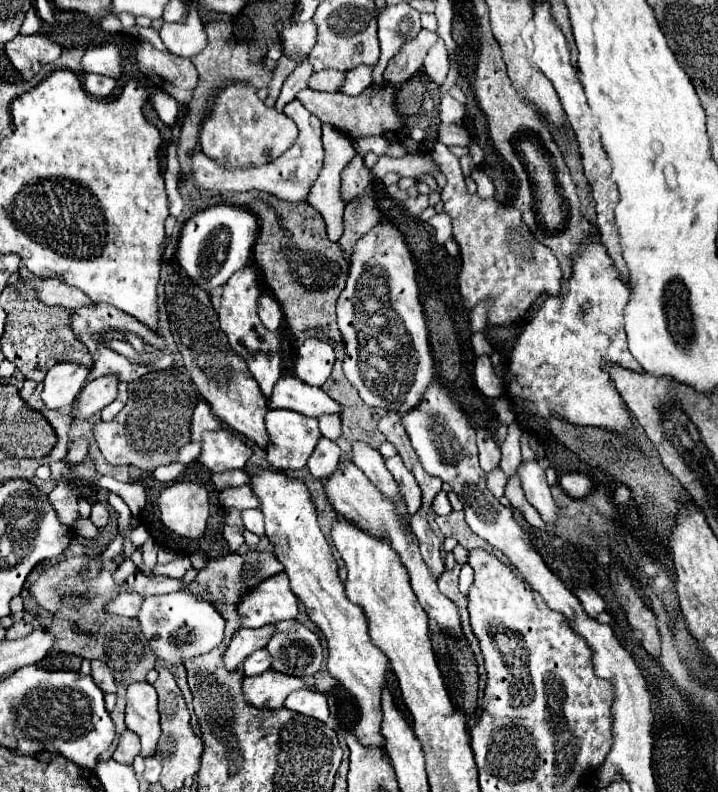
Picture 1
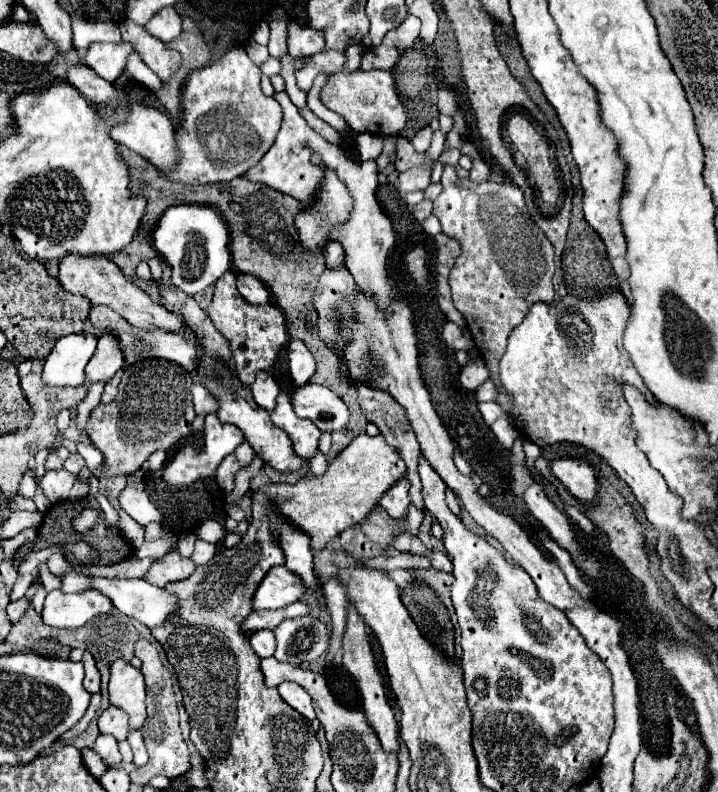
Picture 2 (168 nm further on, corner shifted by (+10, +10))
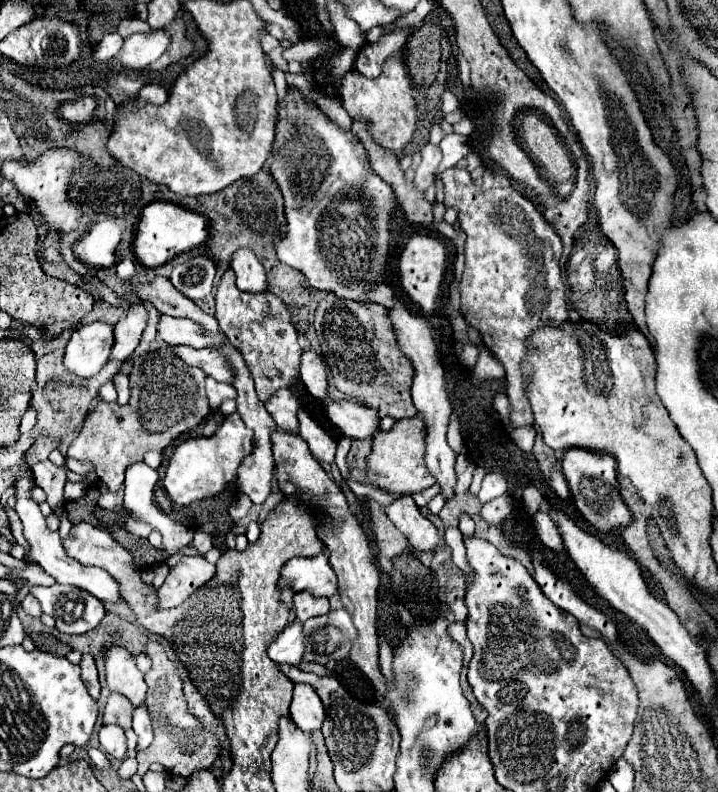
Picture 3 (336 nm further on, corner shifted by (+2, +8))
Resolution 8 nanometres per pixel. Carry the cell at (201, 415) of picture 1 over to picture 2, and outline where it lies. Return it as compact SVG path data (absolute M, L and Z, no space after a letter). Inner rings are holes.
M195 382L191 394L193 394L193 406L197 414L211 414L217 410L217 400L213 400L213 396L205 388L201 388L201 384Z

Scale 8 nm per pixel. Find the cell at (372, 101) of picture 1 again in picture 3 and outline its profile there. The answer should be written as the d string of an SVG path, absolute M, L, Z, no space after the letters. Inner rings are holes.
M397 52L391 58L387 58L387 62L383 64L381 76L377 76L375 80L369 80L357 74L355 70L347 72L341 82L341 102L343 102L343 108L353 118L371 122L373 136L383 148L401 152L415 132L417 116L415 116L415 102L413 102L413 86L411 86L407 68L403 64L403 52Z

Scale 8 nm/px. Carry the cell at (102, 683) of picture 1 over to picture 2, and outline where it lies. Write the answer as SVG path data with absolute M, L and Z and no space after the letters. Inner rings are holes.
M85 650L81 662L83 662L83 666L85 666L85 680L83 680L85 690L91 692L91 694L99 692L99 690L101 690L101 674L99 674L99 670L97 670L97 666L95 666L93 654L91 654L89 650Z

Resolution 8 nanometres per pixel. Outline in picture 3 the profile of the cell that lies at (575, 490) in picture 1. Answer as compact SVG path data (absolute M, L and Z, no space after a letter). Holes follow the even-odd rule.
M571 448L561 456L561 470L569 482L571 498L577 510L593 528L601 532L611 532L613 528L631 524L633 516L619 494L619 482L617 482L617 470L613 458Z

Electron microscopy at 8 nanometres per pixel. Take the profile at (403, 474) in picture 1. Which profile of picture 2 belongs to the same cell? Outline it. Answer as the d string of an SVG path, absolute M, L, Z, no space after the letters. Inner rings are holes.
M399 478L397 484L393 484L379 500L379 504L389 512L389 516L399 518L405 514L405 508L411 504L409 502L409 482L405 478Z

